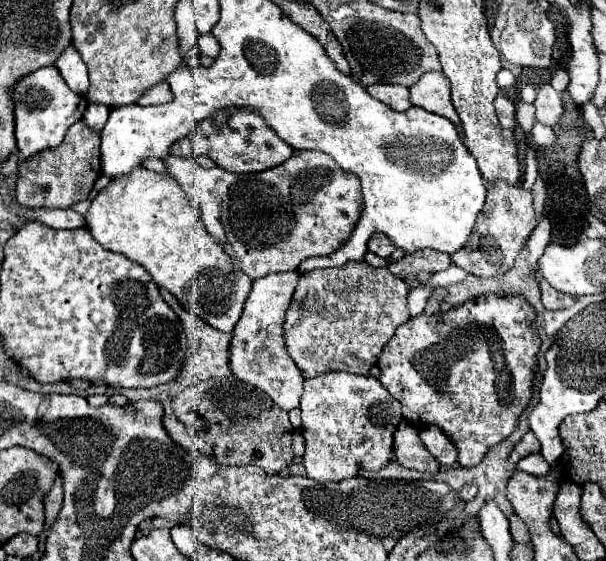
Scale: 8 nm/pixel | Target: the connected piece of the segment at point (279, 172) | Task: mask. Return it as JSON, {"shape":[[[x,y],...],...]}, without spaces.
{"shape":[[[297,151],[297,155],[291,155],[283,165],[253,175],[235,175],[223,171],[221,167],[203,169],[195,163],[195,159],[175,155],[165,155],[163,163],[169,175],[183,185],[187,195],[201,203],[199,211],[207,231],[223,243],[223,249],[233,259],[235,267],[245,271],[251,279],[279,271],[295,271],[299,263],[309,257],[331,255],[345,245],[345,239],[349,239],[353,227],[357,225],[361,207],[365,207],[365,203],[361,203],[361,181],[357,181],[355,175],[341,171],[341,167],[337,167],[337,163],[321,151]]]}

